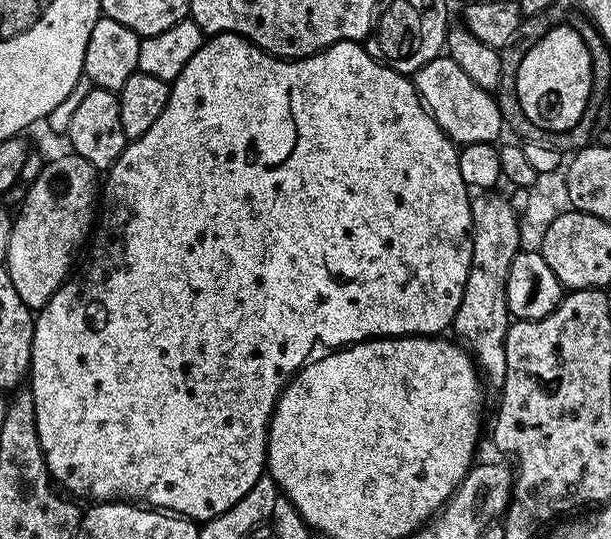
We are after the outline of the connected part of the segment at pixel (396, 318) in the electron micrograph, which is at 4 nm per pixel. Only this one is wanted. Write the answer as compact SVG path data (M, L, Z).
M222 33L206 38L195 55L178 73L177 78L172 81L167 105L163 113L159 113L155 125L151 125L151 129L147 129L143 137L126 142L123 153L115 160L103 179L103 190L99 195L99 214L96 216L95 230L92 232L91 242L87 247L89 260L86 261L85 268L81 272L78 270L61 284L59 290L51 297L49 304L36 312L33 321L34 339L31 345L27 387L32 391L35 401L35 421L39 433L39 445L45 454L45 464L50 476L58 484L61 482L67 490L74 491L77 495L90 495L90 500L93 501L136 501L138 504L148 505L150 508L160 509L194 521L214 519L219 517L219 513L227 513L227 509L231 509L231 505L235 505L235 501L239 501L239 497L243 497L243 493L247 493L247 489L251 489L251 485L255 485L255 481L259 481L266 474L269 422L277 407L277 399L281 396L282 389L288 385L289 380L305 366L307 360L314 354L312 353L313 346L325 347L321 349L340 349L354 343L363 343L366 339L382 337L404 337L406 335L437 337L452 328L456 310L459 309L459 303L463 299L468 270L471 268L473 241L471 191L465 185L460 173L459 147L436 123L435 117L418 95L412 78L391 69L388 63L381 62L361 47L364 46L360 42L336 43L326 47L324 51L309 55L306 59L278 59L275 55L268 55L266 51L262 51L241 35Z

